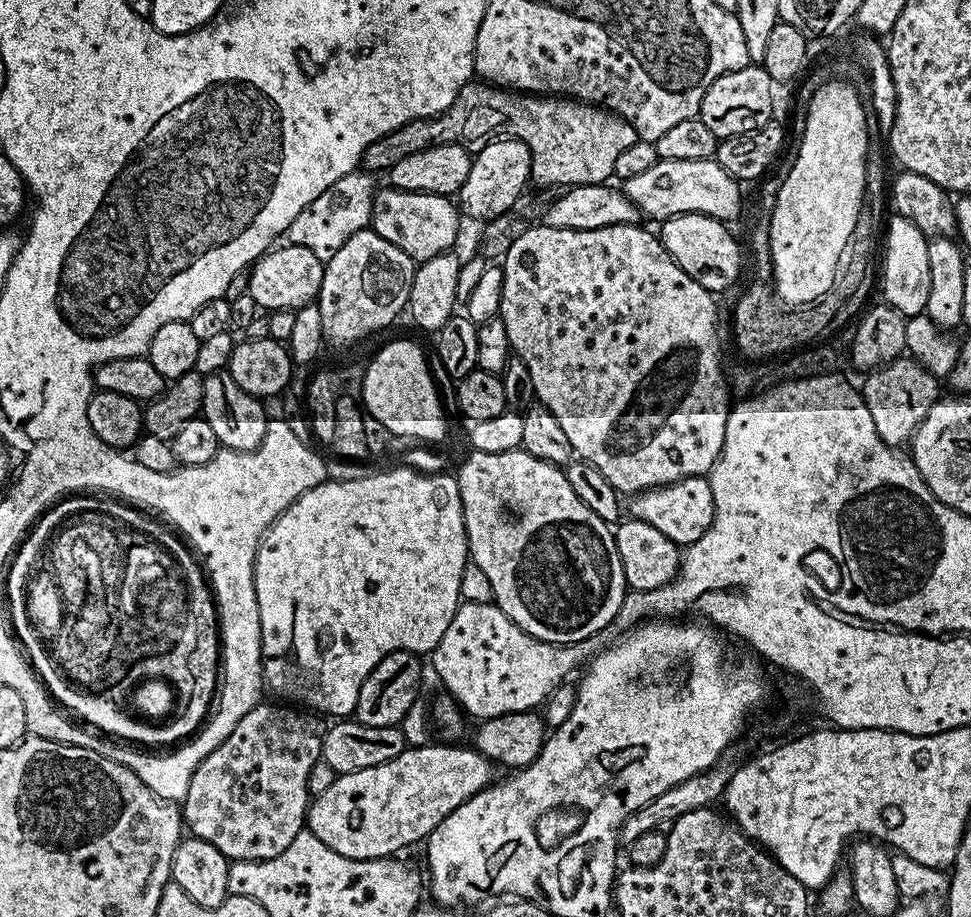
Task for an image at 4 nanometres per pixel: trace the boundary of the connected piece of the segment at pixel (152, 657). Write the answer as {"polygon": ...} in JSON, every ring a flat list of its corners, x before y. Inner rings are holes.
{"polygon":[[80,498,65,499,68,501,61,508,53,507,45,511,31,525,30,531,22,540,23,548,25,547,24,553,20,557,19,555,15,557,17,568,7,569,9,570,8,604,12,607,10,624,14,629,15,639,22,645,27,659,38,666,39,675,46,681,53,701,63,706,69,713,77,712,82,719,89,720,84,722,91,725,93,729,124,742,135,742,137,745,175,745,191,737,209,715,210,705,218,692,218,668,210,668,206,676,206,684,194,690,192,704,186,706,184,718,178,720,168,730,146,730,146,728,134,726,132,722,124,720,114,708,108,708,106,704,98,704,94,702,94,698,102,698,110,690,126,690,136,678,144,674,148,676,156,674,156,666,160,662,172,662,172,654,176,654,182,642,182,630,190,630,192,624,198,622,198,618,204,618,208,614,218,614,213,593,206,583,205,573,197,557,189,551,183,539,172,548,168,540,166,542,162,540,162,534,156,534,154,530,148,530,144,526,138,526,126,520,126,510,129,507,127,503,117,502,112,498,100,498,104,500,98,502,76,499],[48,528,56,529,48,536],[40,564,50,575,60,576,60,596,64,599,64,605,61,606,60,617,58,617,62,632,55,627,50,632,52,656,60,660,57,668,48,661,48,656,44,653,44,644,40,641,40,616,36,610]]}

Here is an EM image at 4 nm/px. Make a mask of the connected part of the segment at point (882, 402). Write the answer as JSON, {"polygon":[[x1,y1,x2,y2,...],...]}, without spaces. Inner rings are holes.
{"polygon":[[911,358,892,360,881,368,874,368,863,380,862,395,866,410,870,410,870,418,874,418,878,438,882,438,886,446,897,450,911,445,912,435,916,433,918,426,922,426,926,414,930,414,936,401,941,399,941,381]]}

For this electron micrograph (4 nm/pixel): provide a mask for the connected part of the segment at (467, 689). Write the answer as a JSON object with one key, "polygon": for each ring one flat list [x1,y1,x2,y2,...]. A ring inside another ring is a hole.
{"polygon":[[495,602,461,603,450,626,446,626,446,634,442,634,442,642,438,642,434,659,436,659,436,672,444,683,443,691,451,696,465,713,480,716,479,719,485,721,511,712,531,712,539,709,548,695,557,686,565,683,569,679,568,675,576,667,579,669,585,662,591,661,601,647,600,636,579,640,576,644,547,644,523,632]]}

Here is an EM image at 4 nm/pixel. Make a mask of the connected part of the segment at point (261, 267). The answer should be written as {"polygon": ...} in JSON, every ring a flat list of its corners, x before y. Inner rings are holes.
{"polygon":[[288,242,284,246,285,248,273,247,251,265,248,294,253,296,257,309,297,310,313,303,320,295,325,263,300,245]]}

